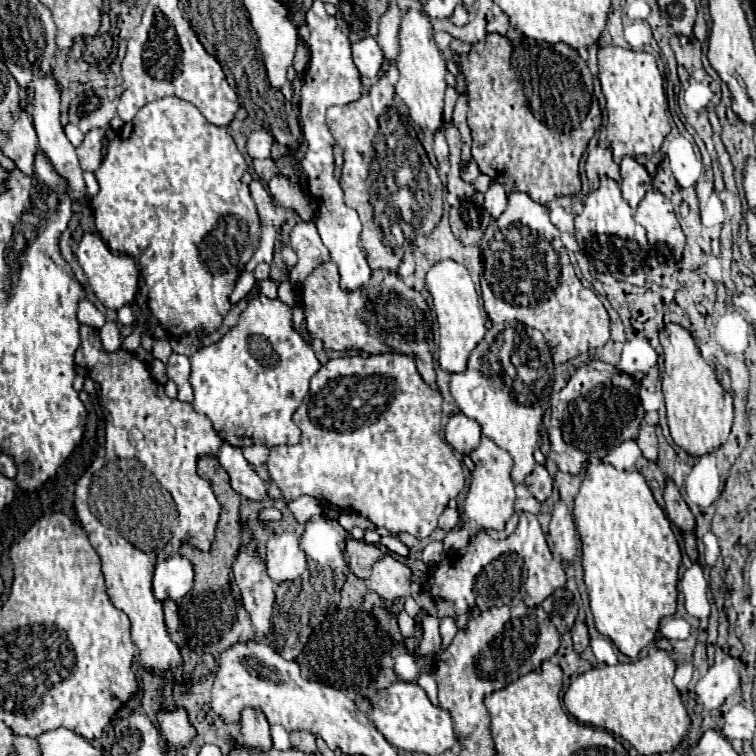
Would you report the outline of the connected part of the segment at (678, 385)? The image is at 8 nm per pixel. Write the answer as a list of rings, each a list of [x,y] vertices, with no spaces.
[[[667,324],[659,332],[659,338],[665,352],[663,394],[671,436],[677,446],[685,448],[693,456],[709,454],[711,450],[719,448],[729,436],[733,422],[733,398],[723,390],[715,370],[703,360],[689,330],[679,324]]]

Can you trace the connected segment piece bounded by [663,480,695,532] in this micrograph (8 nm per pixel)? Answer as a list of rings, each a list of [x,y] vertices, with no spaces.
[[[667,480],[667,492],[663,494],[665,496],[665,504],[667,504],[667,516],[669,520],[681,528],[681,532],[691,532],[695,530],[695,516],[693,512],[689,510],[687,502],[681,498],[677,486],[673,484],[673,480]]]

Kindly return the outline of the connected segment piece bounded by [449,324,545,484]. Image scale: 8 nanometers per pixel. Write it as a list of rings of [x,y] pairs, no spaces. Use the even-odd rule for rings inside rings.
[[[493,324],[492,328],[487,330],[483,340],[479,342],[479,346],[471,352],[469,362],[467,362],[467,370],[459,372],[459,374],[451,374],[449,380],[449,390],[451,396],[455,400],[455,404],[459,406],[459,410],[469,416],[475,418],[481,424],[481,430],[487,438],[491,438],[499,448],[503,448],[505,452],[511,454],[515,466],[513,466],[513,482],[515,484],[525,484],[525,478],[533,472],[535,468],[535,458],[533,452],[539,444],[539,426],[541,426],[541,398],[545,394],[541,392],[541,386],[537,386],[537,400],[525,400],[525,404],[519,404],[517,400],[513,400],[511,390],[505,386],[503,378],[499,374],[491,374],[491,370],[487,368],[487,360],[485,360],[485,352],[489,350],[490,345],[495,341],[496,337],[508,325],[507,324]]]

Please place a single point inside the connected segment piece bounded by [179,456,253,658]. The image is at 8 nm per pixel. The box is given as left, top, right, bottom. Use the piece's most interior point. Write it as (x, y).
(205, 616)

